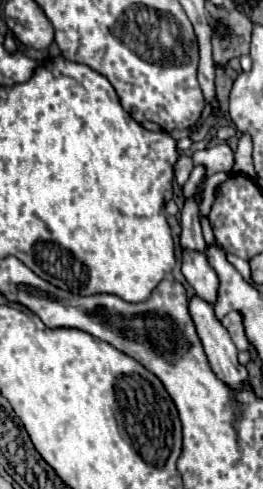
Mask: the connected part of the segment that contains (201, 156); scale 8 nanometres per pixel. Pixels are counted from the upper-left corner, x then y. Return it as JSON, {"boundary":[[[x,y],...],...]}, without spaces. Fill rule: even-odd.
{"boundary":[[[217,144],[213,148],[203,148],[203,150],[197,150],[193,154],[193,162],[195,166],[203,166],[205,168],[205,178],[203,182],[199,184],[197,192],[195,192],[195,202],[201,202],[201,196],[203,196],[203,190],[205,190],[205,180],[215,174],[215,172],[231,172],[233,168],[233,150],[227,146],[227,144]]]}

